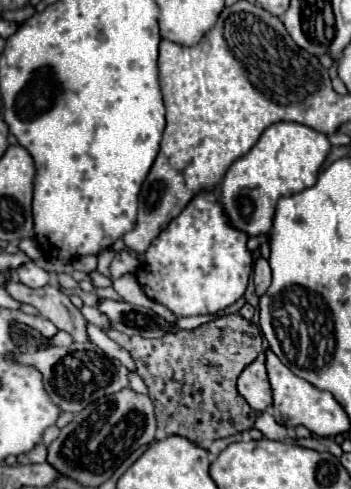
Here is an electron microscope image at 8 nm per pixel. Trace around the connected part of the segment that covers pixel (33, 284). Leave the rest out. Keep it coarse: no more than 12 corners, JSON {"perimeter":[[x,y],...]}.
{"perimeter":[[34,262],[22,264],[16,278],[30,286],[50,284],[50,274]]}

